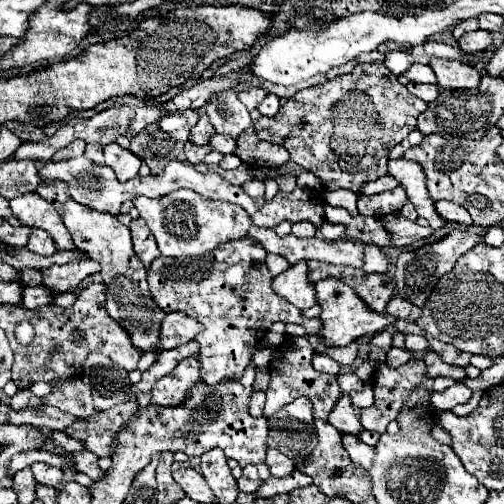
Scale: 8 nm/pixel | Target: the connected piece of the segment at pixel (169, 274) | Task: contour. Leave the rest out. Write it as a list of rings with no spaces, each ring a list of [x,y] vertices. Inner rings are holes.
[[[241,238],[239,242],[227,242],[227,246],[219,246],[219,250],[215,250],[215,254],[209,254],[207,258],[179,258],[179,260],[175,258],[173,260],[173,258],[159,256],[151,266],[149,286],[151,286],[151,298],[155,300],[155,304],[163,312],[181,310],[193,316],[195,320],[199,320],[207,328],[207,336],[201,336],[195,340],[201,344],[201,352],[197,354],[197,360],[201,362],[201,376],[211,386],[221,384],[225,380],[241,378],[239,374],[243,374],[243,370],[251,362],[253,348],[263,340],[263,336],[267,334],[267,328],[273,322],[281,320],[281,322],[303,324],[307,328],[307,334],[319,334],[319,330],[323,328],[323,322],[319,322],[321,318],[307,320],[303,316],[303,310],[299,310],[289,300],[273,292],[271,288],[273,276],[265,264],[265,258],[267,258],[267,250],[263,250],[259,242]]]

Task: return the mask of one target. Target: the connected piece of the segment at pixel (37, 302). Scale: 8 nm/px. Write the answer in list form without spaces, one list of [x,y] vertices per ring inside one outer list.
[[[45,286],[23,288],[23,298],[21,298],[23,308],[39,308],[45,304],[51,304],[51,296],[49,296],[49,290]]]

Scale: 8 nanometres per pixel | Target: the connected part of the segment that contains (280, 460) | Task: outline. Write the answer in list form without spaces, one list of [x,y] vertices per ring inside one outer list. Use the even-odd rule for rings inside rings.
[[[269,448],[269,450],[267,450],[267,458],[265,458],[265,462],[269,464],[271,474],[277,476],[277,478],[281,478],[281,476],[289,476],[289,474],[295,470],[293,460],[291,460],[289,456],[281,454],[281,452],[275,450],[275,448]]]

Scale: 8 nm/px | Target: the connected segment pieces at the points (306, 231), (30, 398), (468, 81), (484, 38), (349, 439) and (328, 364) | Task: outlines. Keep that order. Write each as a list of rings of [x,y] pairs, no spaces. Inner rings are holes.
[[[295,222],[291,232],[293,232],[295,236],[315,236],[315,234],[317,234],[317,228],[311,226],[311,222]]]
[[[19,390],[13,398],[11,398],[11,406],[15,410],[23,410],[23,408],[39,408],[41,406],[41,398],[33,396],[29,390]]]
[[[431,58],[429,66],[433,68],[437,76],[437,84],[447,90],[463,90],[463,88],[475,88],[479,86],[481,74],[461,60],[441,60]]]
[[[477,30],[477,32],[471,32],[471,34],[463,34],[459,38],[459,48],[465,52],[465,54],[477,54],[477,52],[483,52],[491,46],[493,42],[493,36],[491,32],[485,32],[485,30]]]
[[[343,434],[343,446],[347,450],[347,454],[351,456],[351,460],[365,468],[365,470],[371,470],[373,468],[373,458],[375,458],[375,448],[373,446],[367,446],[363,444],[357,436],[353,434]]]
[[[315,354],[313,356],[313,368],[317,372],[327,372],[327,374],[333,374],[333,376],[337,376],[339,370],[341,370],[341,366],[333,358],[329,358],[327,354]]]

